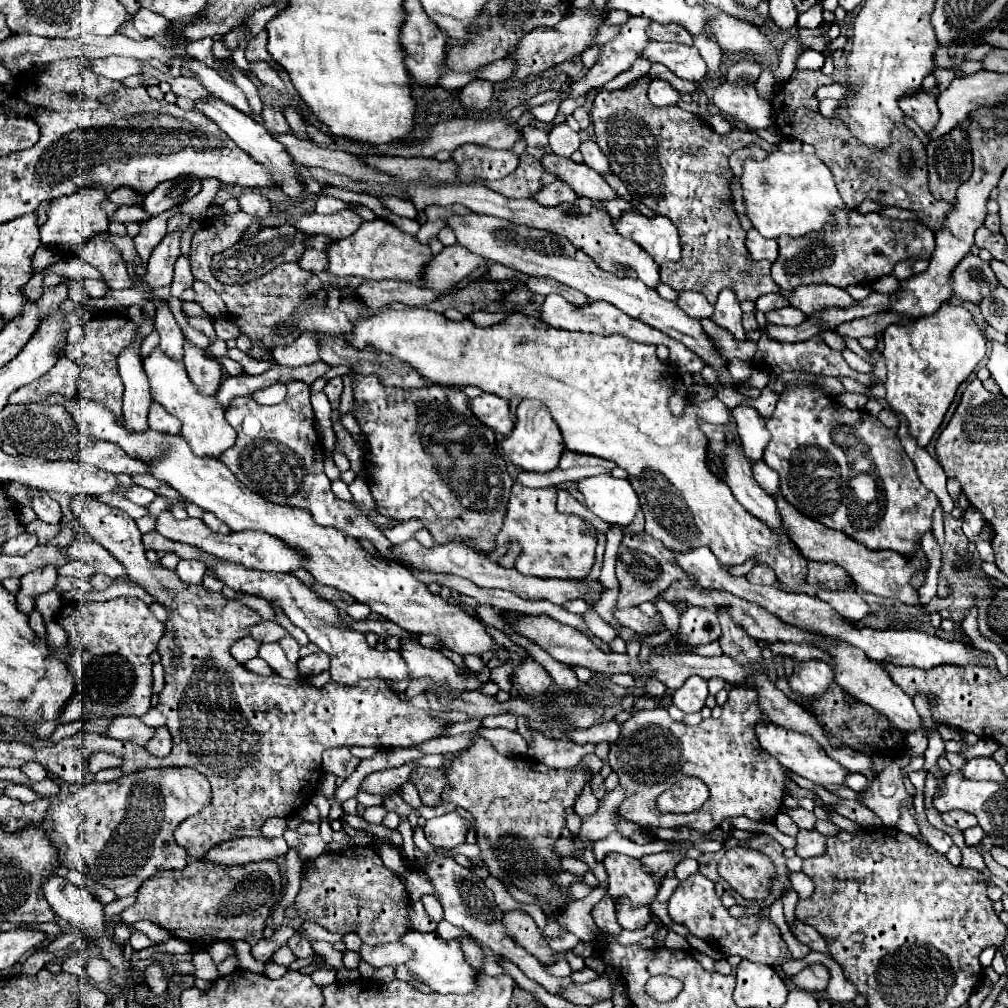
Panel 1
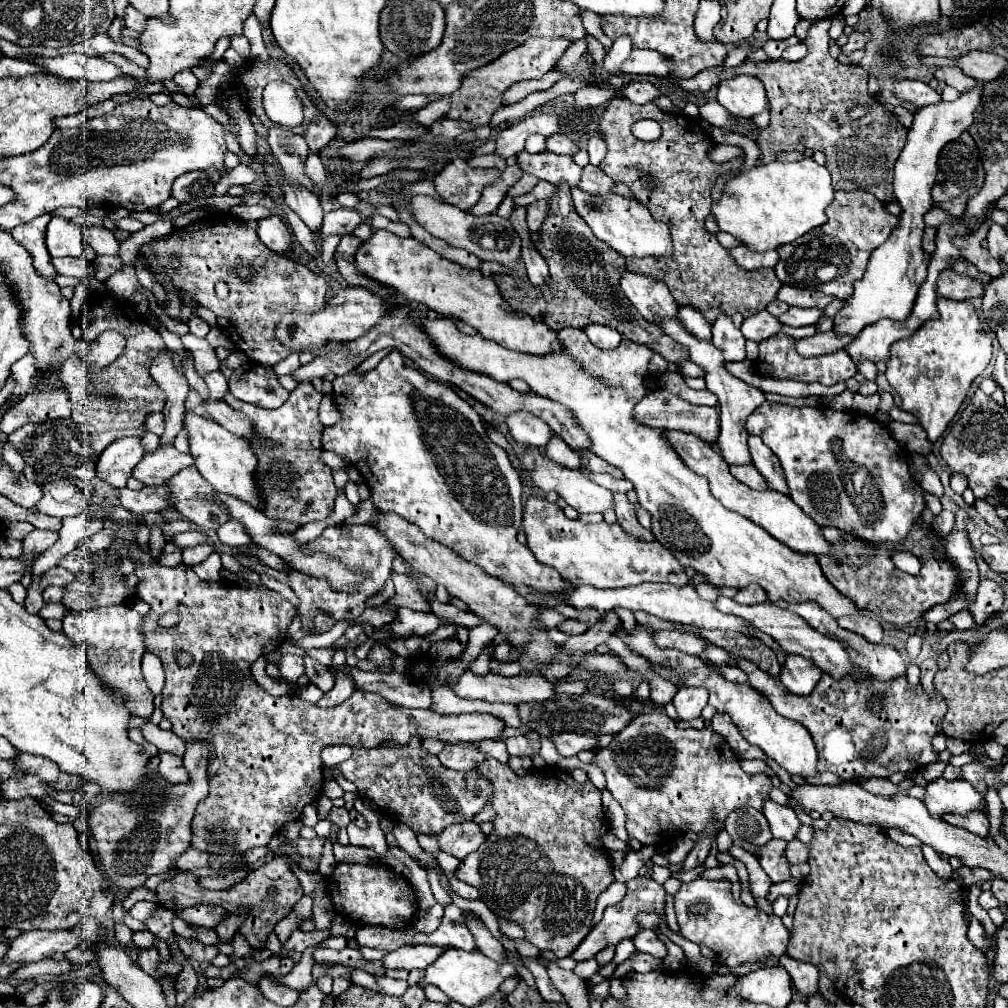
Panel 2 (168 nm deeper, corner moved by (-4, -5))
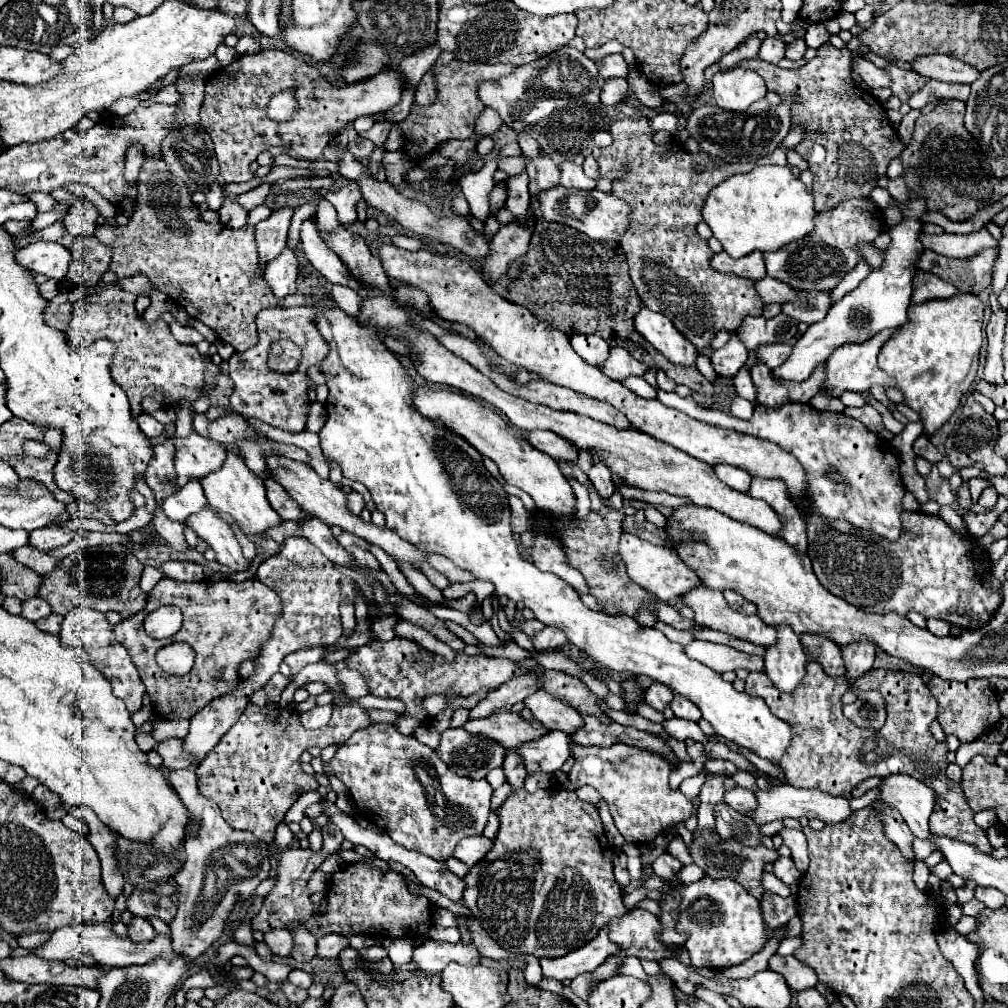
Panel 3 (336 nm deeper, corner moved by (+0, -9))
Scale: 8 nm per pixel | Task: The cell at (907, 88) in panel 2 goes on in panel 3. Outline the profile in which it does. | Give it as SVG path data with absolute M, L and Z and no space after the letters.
M851 57L851 63L853 63L853 71L873 89L879 89L879 87L891 87L891 77L885 69L879 69L877 65L873 65L867 57Z

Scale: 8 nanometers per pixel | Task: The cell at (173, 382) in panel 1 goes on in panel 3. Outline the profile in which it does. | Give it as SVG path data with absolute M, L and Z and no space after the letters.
M229 453L223 467L207 477L201 479L201 485L205 489L205 495L209 499L209 505L217 511L223 511L223 513L229 513L235 523L241 527L241 531L255 543L257 547L257 555L269 559L273 555L277 555L281 551L281 545L277 541L271 541L267 537L267 529L271 527L277 527L281 525L281 519L279 515L271 509L267 497L265 497L265 487L263 487L263 481L257 479L249 469L247 465L243 463L243 459L239 459L237 455Z

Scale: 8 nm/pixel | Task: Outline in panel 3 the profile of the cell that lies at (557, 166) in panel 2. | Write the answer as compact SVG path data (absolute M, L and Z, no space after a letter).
M499 157L497 167L503 169L507 175L517 175L525 169L525 157Z

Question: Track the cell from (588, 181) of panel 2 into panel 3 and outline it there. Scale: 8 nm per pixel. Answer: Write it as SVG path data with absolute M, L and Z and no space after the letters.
M563 161L559 169L561 169L559 185L563 187L573 187L573 189L595 189L597 187L597 181L589 179L583 173L583 167L575 165L573 161Z

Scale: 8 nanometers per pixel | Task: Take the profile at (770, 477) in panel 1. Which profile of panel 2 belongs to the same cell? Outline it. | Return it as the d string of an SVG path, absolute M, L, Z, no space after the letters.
M745 465L743 469L731 469L731 473L735 479L739 479L741 483L745 483L751 489L757 489L757 491L769 489L765 477L755 469L755 465Z

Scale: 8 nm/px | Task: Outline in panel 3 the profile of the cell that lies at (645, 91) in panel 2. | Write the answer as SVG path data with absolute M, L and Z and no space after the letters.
M623 77L607 79L601 89L601 103L603 105L617 105L627 91L627 81Z

